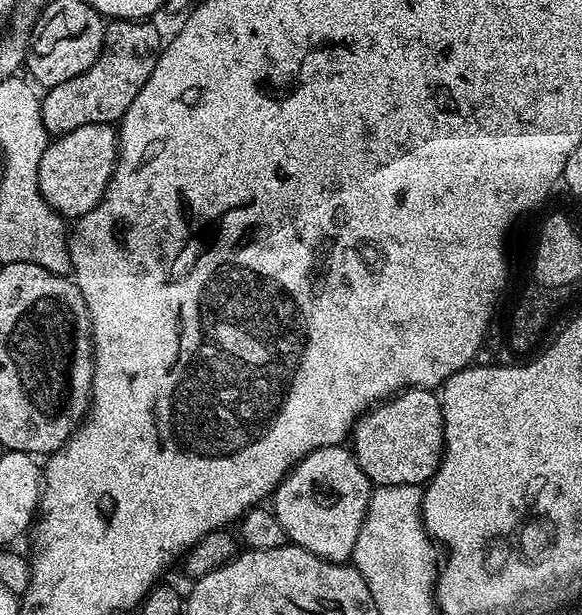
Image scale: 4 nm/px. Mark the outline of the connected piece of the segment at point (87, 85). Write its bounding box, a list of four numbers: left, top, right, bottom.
[42,20,164,138]

